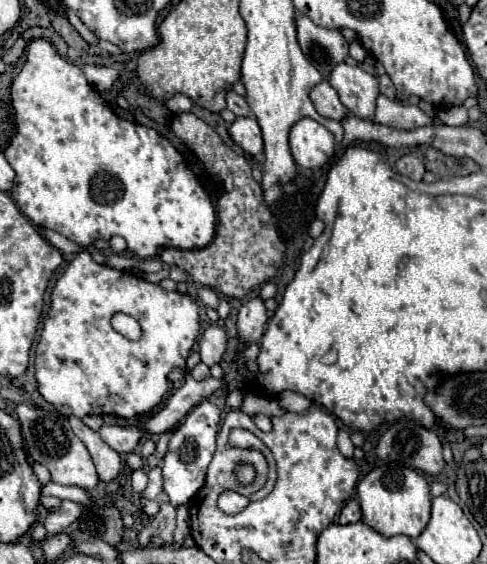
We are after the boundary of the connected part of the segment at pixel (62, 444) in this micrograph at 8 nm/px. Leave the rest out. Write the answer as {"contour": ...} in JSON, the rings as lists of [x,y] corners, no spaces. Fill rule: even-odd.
{"contour":[[[23,403],[17,405],[17,415],[29,457],[51,471],[51,481],[59,485],[75,485],[83,489],[93,489],[99,483],[87,447],[81,443],[81,439],[77,439],[77,435],[73,435],[69,421],[65,417],[57,415],[55,411],[43,411],[39,407],[23,405]]]}

